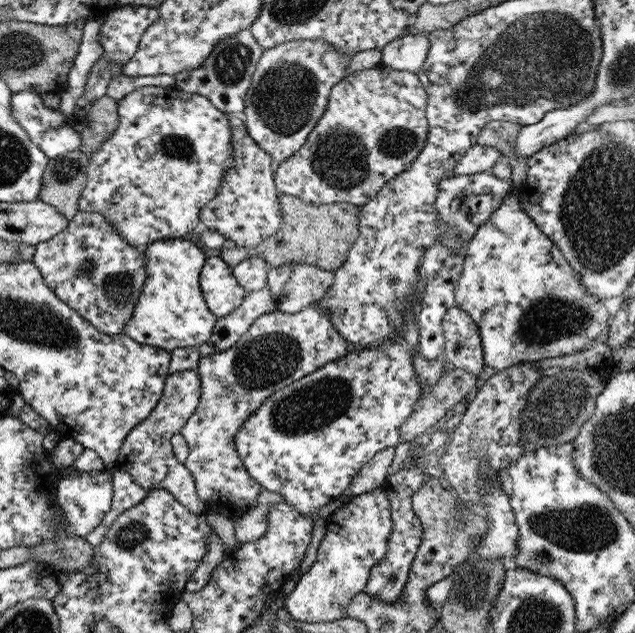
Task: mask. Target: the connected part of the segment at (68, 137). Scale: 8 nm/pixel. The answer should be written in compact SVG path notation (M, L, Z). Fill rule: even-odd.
M70 126L51 127L45 131L38 142L38 147L49 157L55 159L63 153L71 153L82 144L80 133Z

